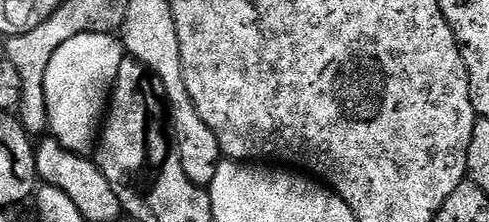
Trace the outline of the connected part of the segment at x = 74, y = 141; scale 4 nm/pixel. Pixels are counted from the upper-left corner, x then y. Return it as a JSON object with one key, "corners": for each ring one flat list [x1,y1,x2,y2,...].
{"corners":[[112,34,72,36,68,44,56,48,44,76,44,96,48,100,49,133,68,152,86,156,97,147,123,57,121,41]]}

